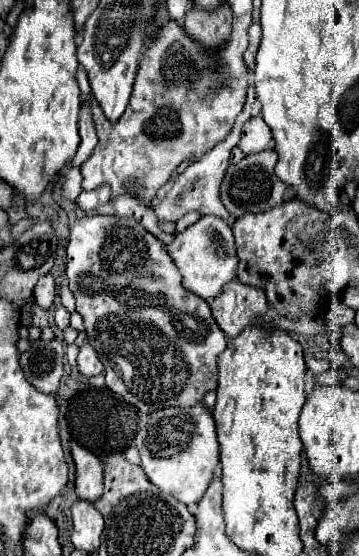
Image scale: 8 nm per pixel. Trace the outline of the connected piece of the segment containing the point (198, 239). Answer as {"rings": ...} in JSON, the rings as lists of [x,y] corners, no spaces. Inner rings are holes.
{"rings":[[[203,215],[195,225],[177,233],[173,241],[165,247],[183,277],[183,287],[203,297],[205,301],[211,301],[221,291],[221,287],[233,281],[237,275],[237,255],[235,255],[233,233],[231,233],[231,227],[219,217]]]}

